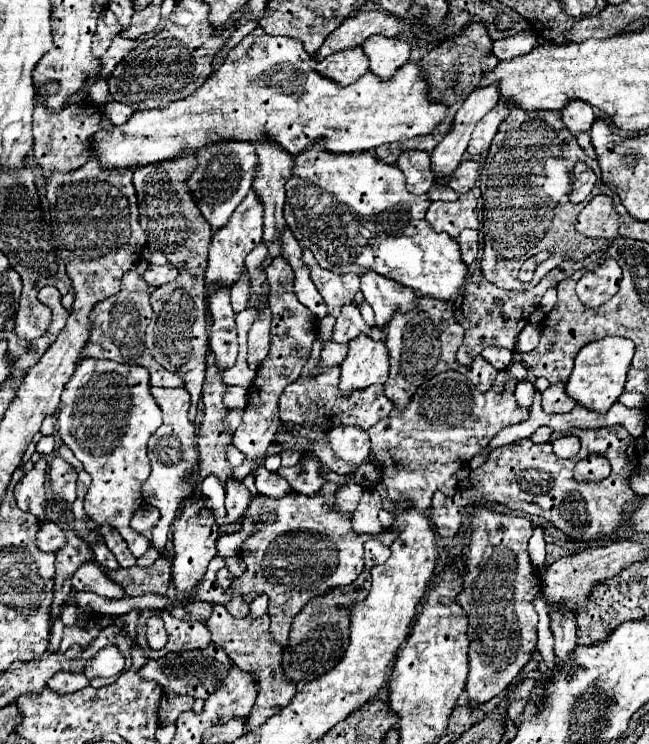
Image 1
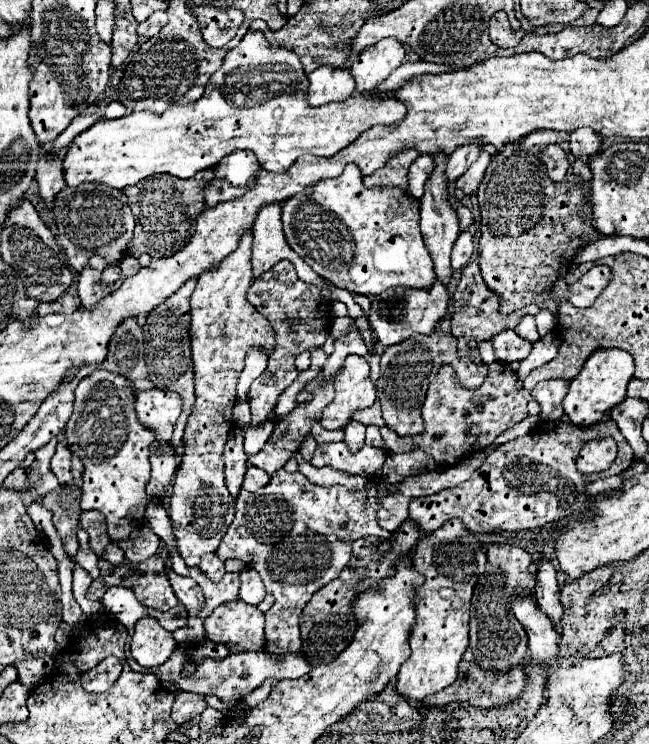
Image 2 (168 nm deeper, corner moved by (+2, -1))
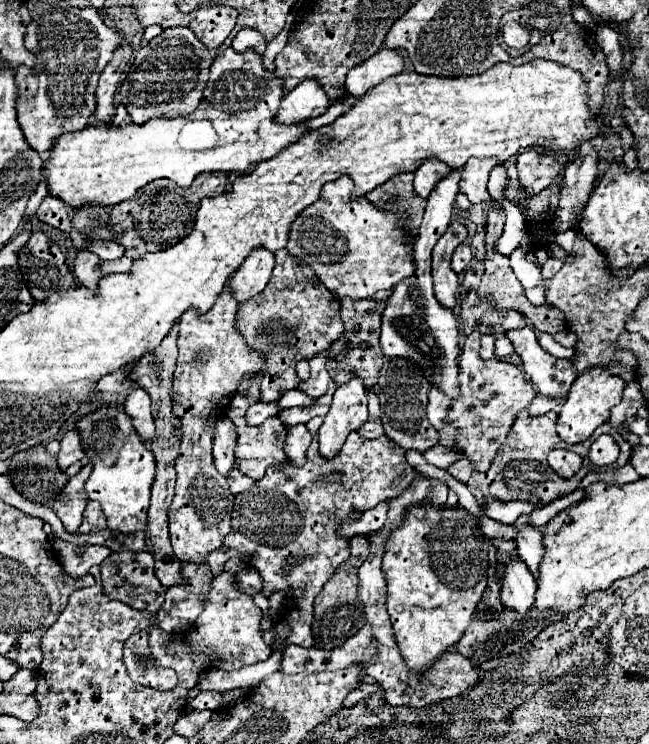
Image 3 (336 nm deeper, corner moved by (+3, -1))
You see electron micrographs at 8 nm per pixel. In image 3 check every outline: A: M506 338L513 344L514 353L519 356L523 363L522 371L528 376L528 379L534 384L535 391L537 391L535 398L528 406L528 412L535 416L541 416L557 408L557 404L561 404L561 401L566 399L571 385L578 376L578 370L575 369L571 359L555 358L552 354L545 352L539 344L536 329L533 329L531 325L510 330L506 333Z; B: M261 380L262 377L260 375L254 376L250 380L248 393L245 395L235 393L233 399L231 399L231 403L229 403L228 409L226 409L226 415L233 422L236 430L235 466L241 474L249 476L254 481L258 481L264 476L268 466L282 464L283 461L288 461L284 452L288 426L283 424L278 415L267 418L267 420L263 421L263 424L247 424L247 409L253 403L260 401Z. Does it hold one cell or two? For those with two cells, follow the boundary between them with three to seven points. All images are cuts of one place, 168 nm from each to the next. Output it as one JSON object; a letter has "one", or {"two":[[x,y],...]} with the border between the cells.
{"A":{"two":[[537,394],[543,393],[545,395],[560,396],[563,399]]},"B":"one"}

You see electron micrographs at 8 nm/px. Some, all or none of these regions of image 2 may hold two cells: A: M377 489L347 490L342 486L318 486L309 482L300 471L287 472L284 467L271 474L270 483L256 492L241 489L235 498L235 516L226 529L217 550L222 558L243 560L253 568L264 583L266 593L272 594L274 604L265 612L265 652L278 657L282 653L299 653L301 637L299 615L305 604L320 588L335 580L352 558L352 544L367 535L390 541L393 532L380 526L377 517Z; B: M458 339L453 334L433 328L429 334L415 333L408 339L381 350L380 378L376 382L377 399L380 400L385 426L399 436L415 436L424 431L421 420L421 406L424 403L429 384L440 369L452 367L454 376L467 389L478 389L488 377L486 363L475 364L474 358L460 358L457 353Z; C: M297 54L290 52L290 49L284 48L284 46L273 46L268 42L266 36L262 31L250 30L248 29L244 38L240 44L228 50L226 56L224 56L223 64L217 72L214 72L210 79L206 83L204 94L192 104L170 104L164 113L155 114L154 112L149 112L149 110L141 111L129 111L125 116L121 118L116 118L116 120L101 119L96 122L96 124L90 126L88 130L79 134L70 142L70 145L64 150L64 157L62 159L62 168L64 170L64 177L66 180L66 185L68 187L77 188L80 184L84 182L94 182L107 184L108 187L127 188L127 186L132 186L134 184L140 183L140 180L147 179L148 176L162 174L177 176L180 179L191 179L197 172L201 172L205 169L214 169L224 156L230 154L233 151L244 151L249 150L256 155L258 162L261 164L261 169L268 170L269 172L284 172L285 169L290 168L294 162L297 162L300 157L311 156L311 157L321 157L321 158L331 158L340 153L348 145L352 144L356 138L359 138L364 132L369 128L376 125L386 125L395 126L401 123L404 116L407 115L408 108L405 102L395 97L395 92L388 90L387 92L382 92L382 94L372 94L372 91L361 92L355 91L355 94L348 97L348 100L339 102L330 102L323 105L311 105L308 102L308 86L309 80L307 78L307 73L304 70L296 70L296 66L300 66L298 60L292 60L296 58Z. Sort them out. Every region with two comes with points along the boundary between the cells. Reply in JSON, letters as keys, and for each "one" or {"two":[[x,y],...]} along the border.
{"A":"one","B":"one","C":"one"}

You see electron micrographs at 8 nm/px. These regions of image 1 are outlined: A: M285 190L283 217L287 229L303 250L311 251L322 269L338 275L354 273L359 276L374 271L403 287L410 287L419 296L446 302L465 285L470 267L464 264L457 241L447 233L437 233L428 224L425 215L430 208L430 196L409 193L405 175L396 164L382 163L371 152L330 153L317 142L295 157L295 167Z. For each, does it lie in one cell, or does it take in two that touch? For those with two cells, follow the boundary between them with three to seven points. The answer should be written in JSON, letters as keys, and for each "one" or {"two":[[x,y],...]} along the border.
{"A":"one"}

